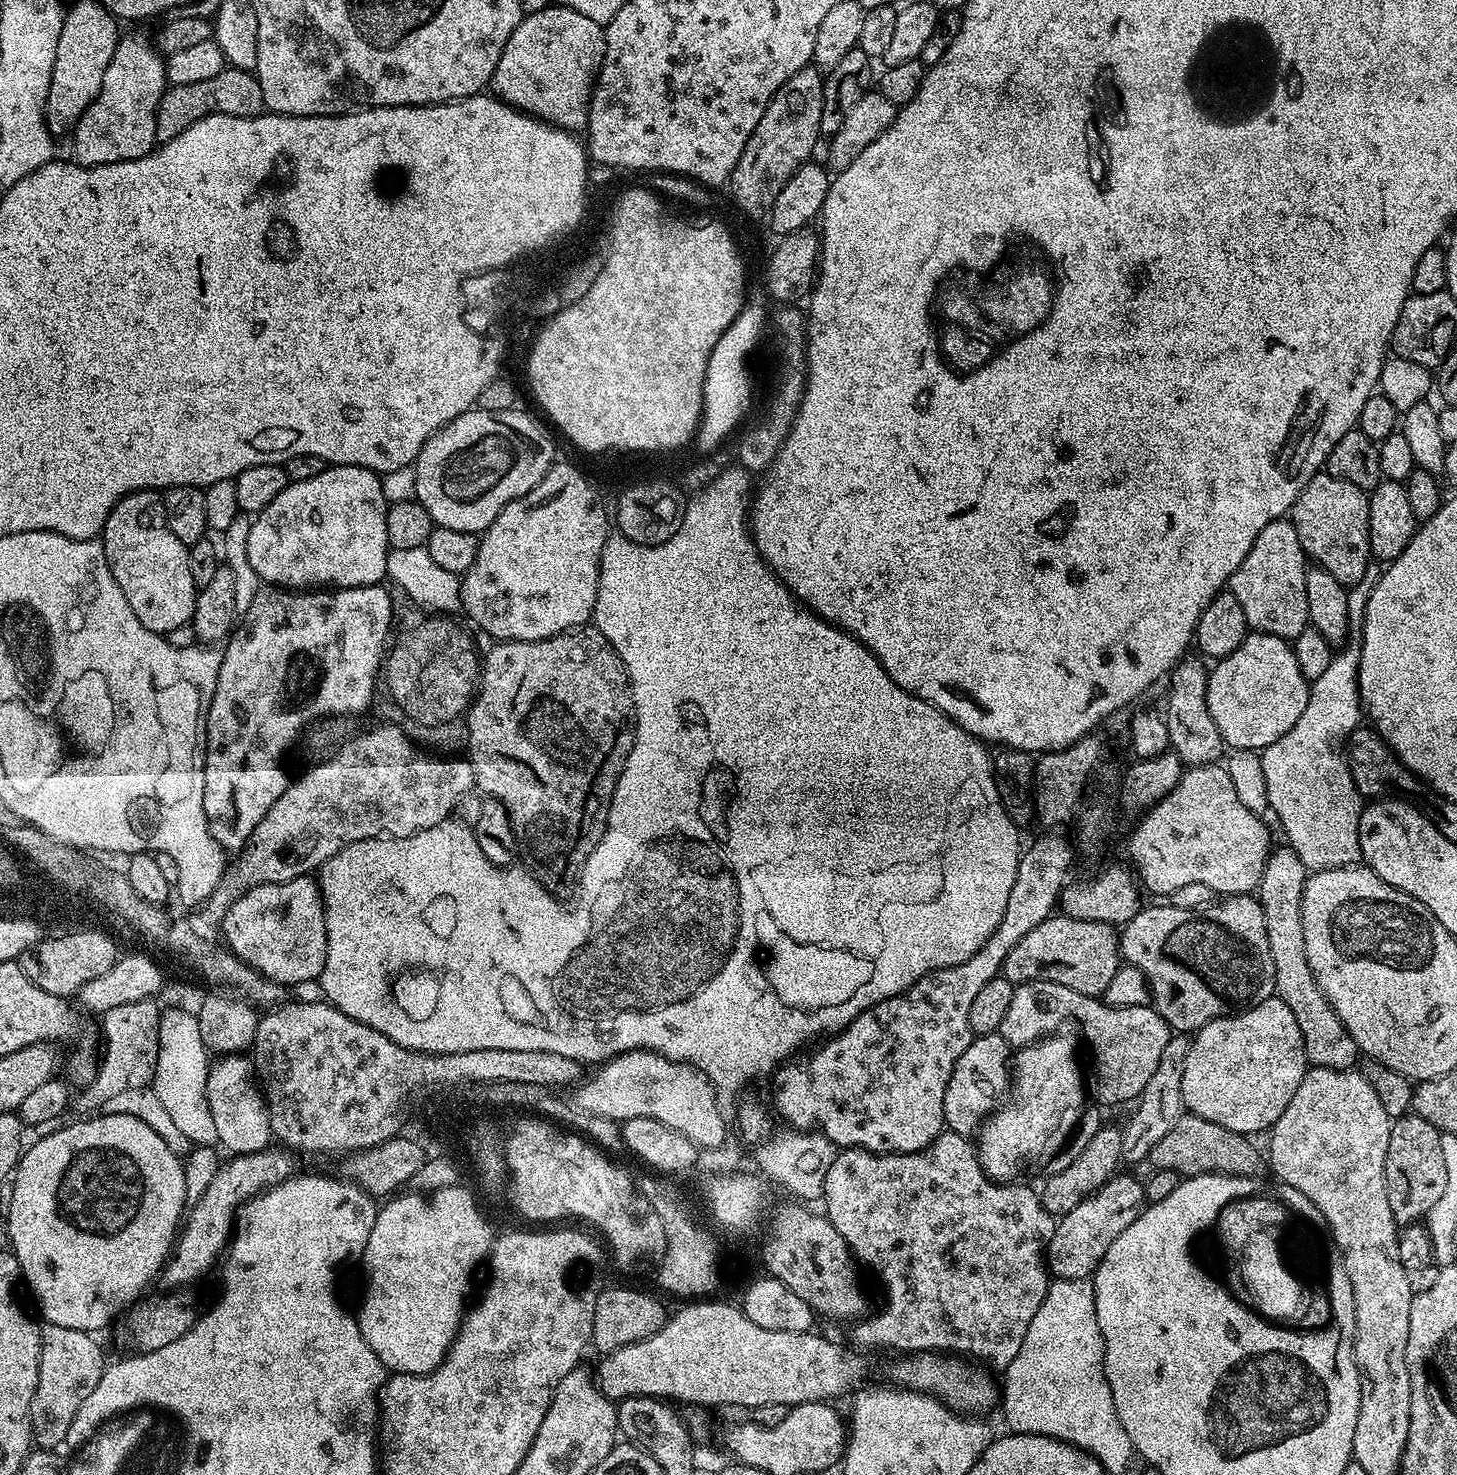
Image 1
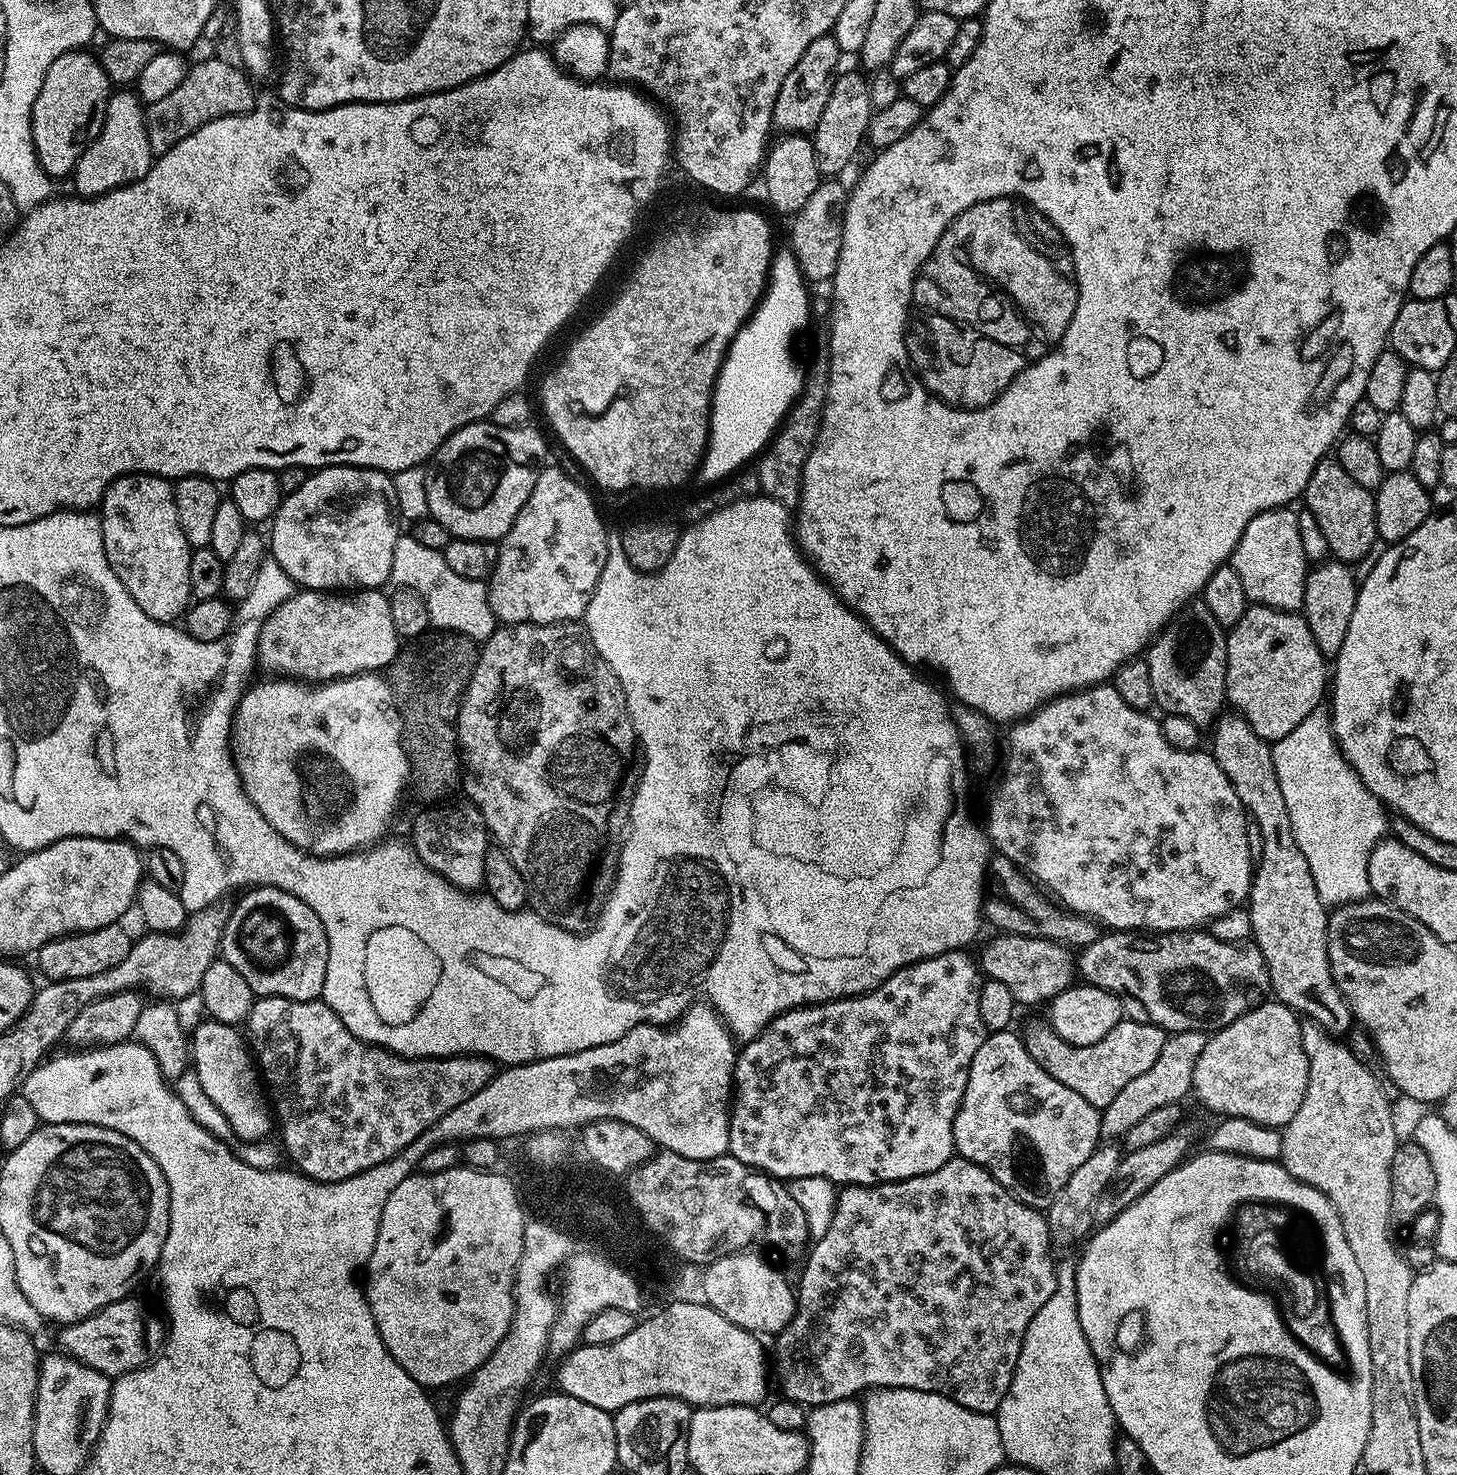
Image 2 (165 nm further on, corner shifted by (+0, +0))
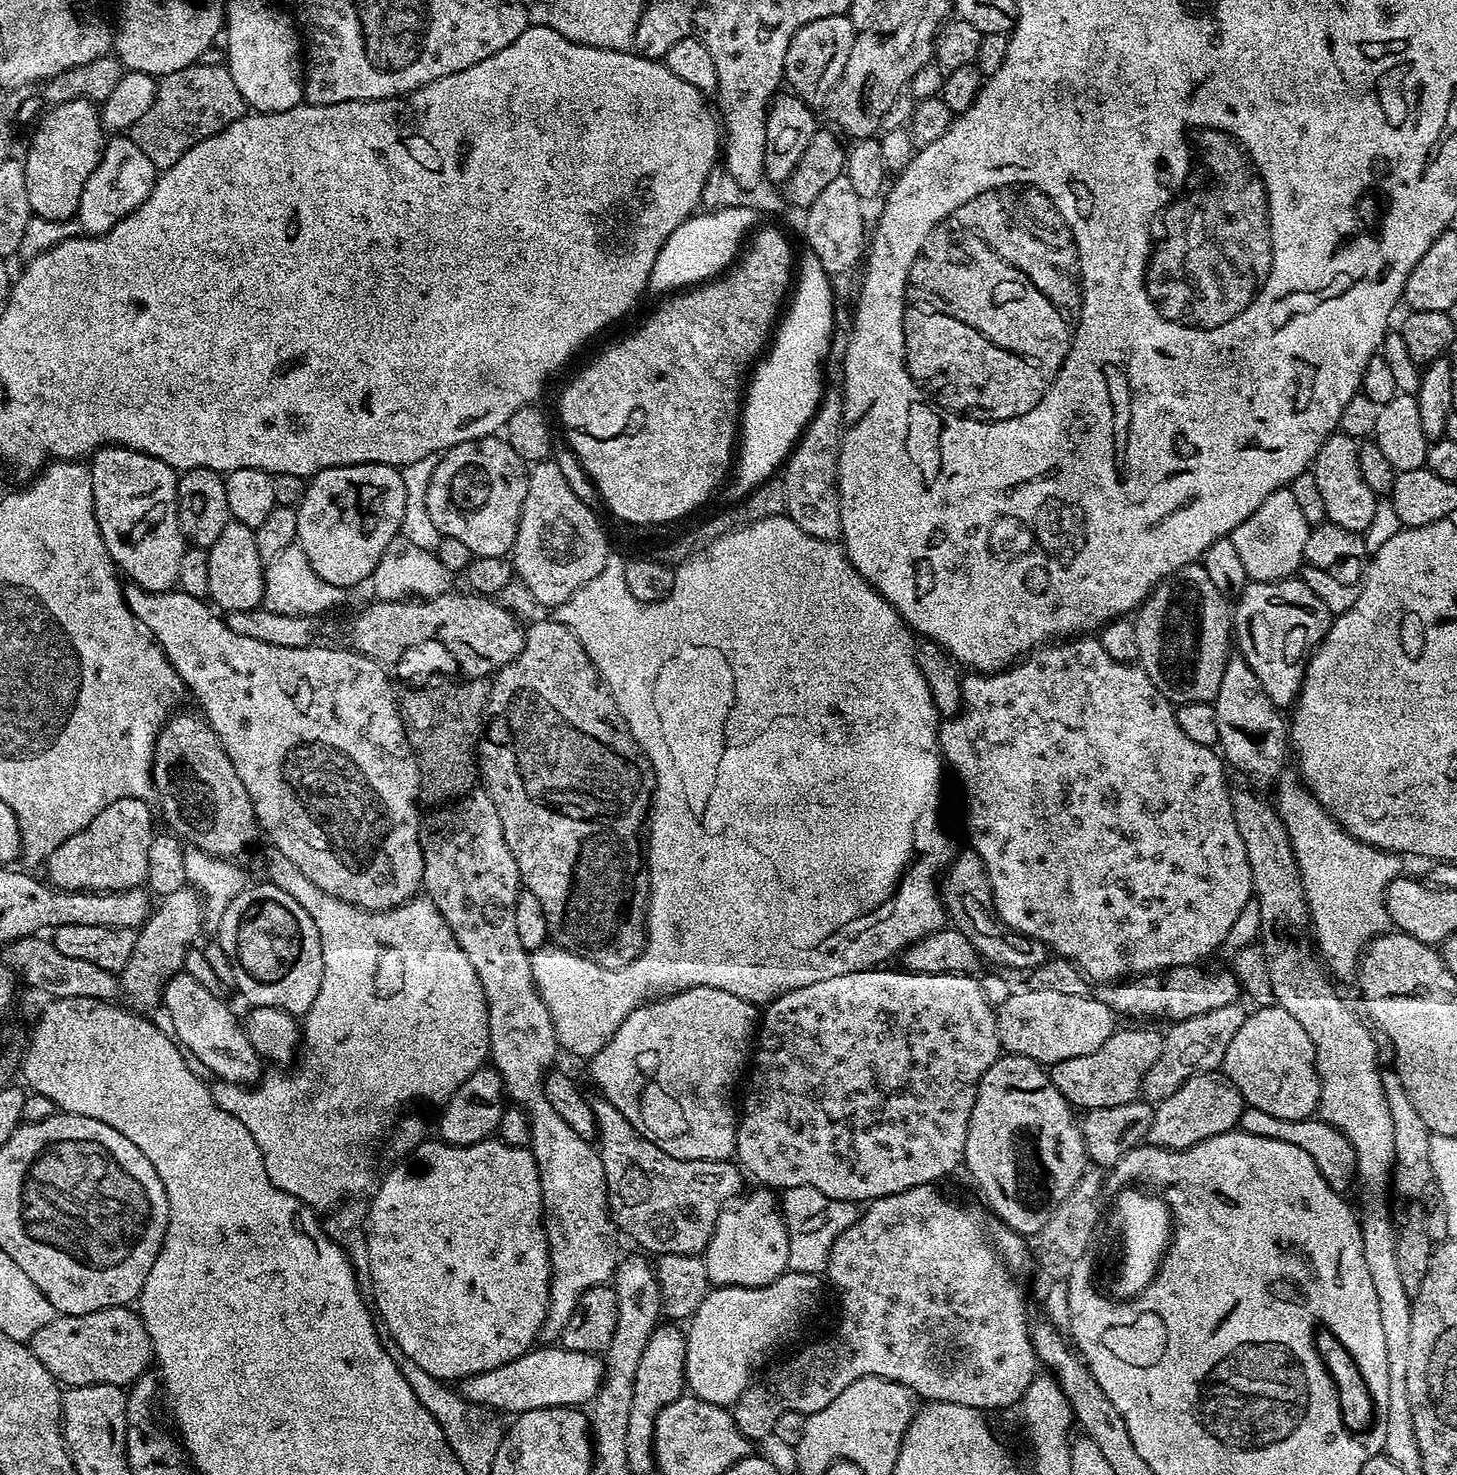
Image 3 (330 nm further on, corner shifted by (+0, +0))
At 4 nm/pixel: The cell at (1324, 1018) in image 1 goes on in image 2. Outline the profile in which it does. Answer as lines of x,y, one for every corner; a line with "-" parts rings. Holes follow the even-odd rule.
1224,714
1215,721
1216,733
1212,736
1210,751
1213,758
1222,766
1226,778
1234,786
1234,794
1238,794
1244,811
1259,827
1262,834
1262,858
1255,863
1252,873
1252,889
1248,892
1246,907
1252,923
1251,939
1255,947
1260,949
1262,958
1268,967
1270,992
1279,1003
1291,1008
1297,1014
1303,1014
1311,1023
1319,1025
1333,1038
1343,1037
1348,1027
1353,1027
1354,1017
1342,990
1334,982
1334,974
1330,970
1328,957
1328,918
1329,909
1318,898
1318,890
1314,886
1314,877
1310,875
1310,862
1294,839
1294,826
1290,826
1290,814
1286,810
1286,801
1282,799
1282,786
1278,786
1278,774
1274,770
1272,744
1263,740
1254,732
1250,722
1246,722
1239,714

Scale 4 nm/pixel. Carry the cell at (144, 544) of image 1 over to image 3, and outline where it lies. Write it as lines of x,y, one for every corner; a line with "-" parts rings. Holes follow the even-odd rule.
105,446
92,453
90,471
94,490
94,514
112,563
125,577
128,575
132,579
129,581
135,587
147,592
173,591
178,585
178,566
182,566
182,554
186,547
176,513
177,469
138,450
123,446

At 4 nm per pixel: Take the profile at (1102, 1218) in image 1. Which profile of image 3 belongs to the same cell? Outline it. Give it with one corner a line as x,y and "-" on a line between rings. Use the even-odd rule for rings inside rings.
1223,1071
1203,1072
1190,1078
1182,1086
1178,1086
1178,1090
1174,1090
1174,1094
1170,1094
1170,1098
1161,1100
1155,1105
1156,1113
1154,1122
1148,1131
1147,1143
1159,1148
1189,1148
1206,1138
1214,1138
1218,1134
1233,1131
1239,1125
1245,1107
1238,1086
1234,1086
1234,1082
1230,1082

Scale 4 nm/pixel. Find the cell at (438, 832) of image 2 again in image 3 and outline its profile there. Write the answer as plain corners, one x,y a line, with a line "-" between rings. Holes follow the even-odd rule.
474,788
454,803
425,813
421,817
419,826
419,846
423,856
423,891
434,902
435,908
446,918
446,926
450,926
458,946
466,954
470,966
474,966
484,991
484,997
488,1000
488,1054
491,1067
495,1068
498,1075
501,1076
507,1099
514,1102
515,1107
523,1109
524,1114
528,1117
528,1124
531,1128
530,1147
532,1157
536,1159
538,1178
542,1186
542,1202
540,1204
544,1207
544,1233
548,1236
548,1257
550,1258
550,1270
552,1271
550,1290
548,1291
548,1313
544,1319
544,1325
540,1327
539,1339
544,1342
556,1342
559,1341
566,1322
570,1322
570,1314
574,1314
574,1306
578,1306
578,1298
582,1298
582,1294
586,1294
586,1290
590,1290
594,1286
608,1284
613,1279
618,1263
618,1255
616,1256
618,1229
615,1220
612,1219
612,1211
608,1208
608,1187
606,1186
606,1174
602,1166
602,1158
599,1151
589,1141
578,1138
578,1134
574,1134
574,1130
570,1130
570,1126
566,1126
566,1122
562,1122
561,1116
554,1111
554,1106
550,1106
550,1102
546,1102
544,1097
544,1078
549,1069
555,1065
552,1063
556,1060
556,1052
558,1053
558,1041
554,1030
554,1022
550,1018
550,1010
546,1006
546,1002
540,997
540,991
536,989
529,949
522,946
522,941
518,939
518,929
514,927
514,906
522,885
517,862
514,861
514,856
506,844
505,835
502,832
501,818
493,800
489,798
484,789

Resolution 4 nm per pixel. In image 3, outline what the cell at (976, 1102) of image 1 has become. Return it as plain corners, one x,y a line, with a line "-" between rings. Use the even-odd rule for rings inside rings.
1001,1054
982,1074
976,1085
976,1101
966,1130
963,1167
984,1191
987,1207
1008,1228
1025,1238
1035,1237
1050,1222
1052,1212
1074,1190
1078,1178
1086,1171
1084,1139
1077,1113
1061,1092
1052,1085
1051,1075
1025,1056

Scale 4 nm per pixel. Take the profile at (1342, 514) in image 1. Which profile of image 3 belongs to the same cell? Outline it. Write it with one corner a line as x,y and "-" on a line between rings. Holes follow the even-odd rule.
1337,430
1326,438
1326,442
1322,442
1322,450
1318,450
1310,471
1322,490
1327,523
1342,526
1342,530
1364,534
1376,520
1378,497
1370,490
1370,486
1366,486
1362,470
1358,470
1359,449
1357,437
1348,436
1345,432

